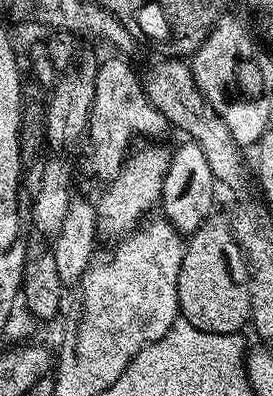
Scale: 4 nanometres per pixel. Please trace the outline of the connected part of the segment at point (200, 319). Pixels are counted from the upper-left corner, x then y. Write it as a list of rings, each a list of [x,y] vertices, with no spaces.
[[[219,216],[206,219],[196,232],[185,239],[178,277],[178,309],[188,324],[213,334],[237,334],[250,320],[250,267],[240,244],[234,239],[231,223]]]

